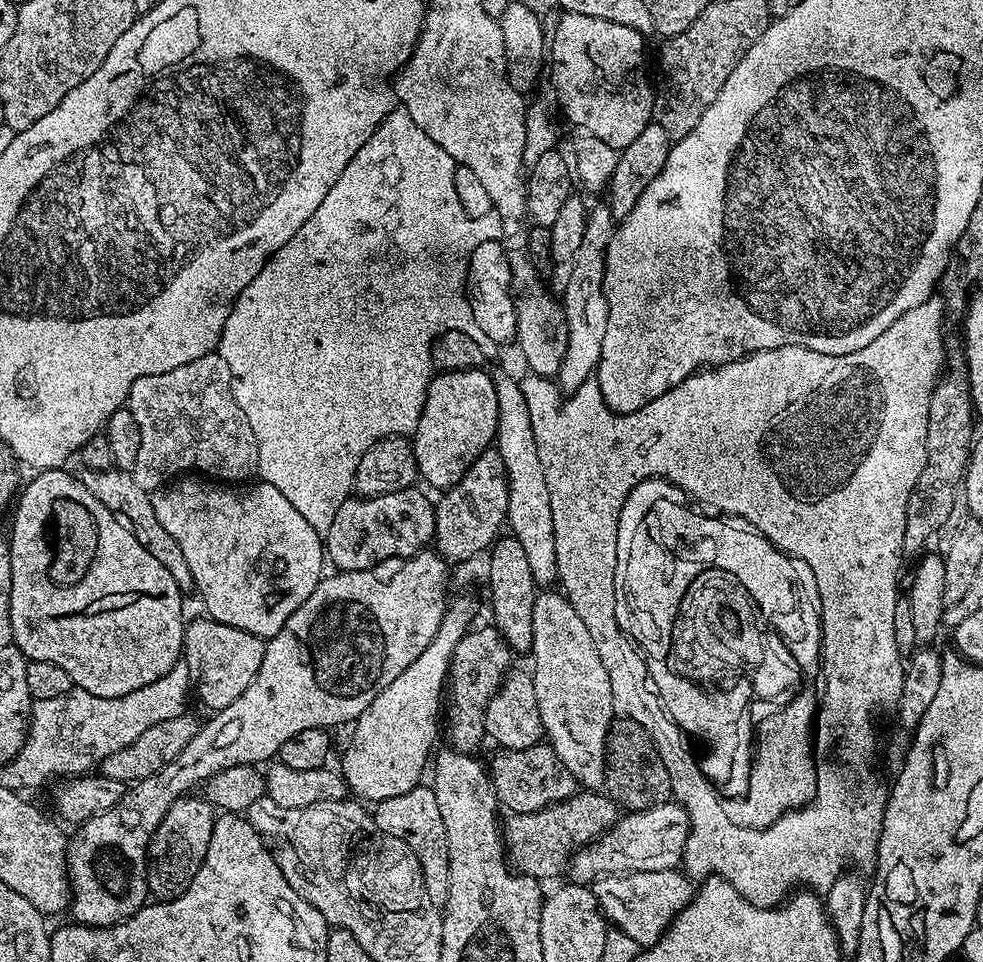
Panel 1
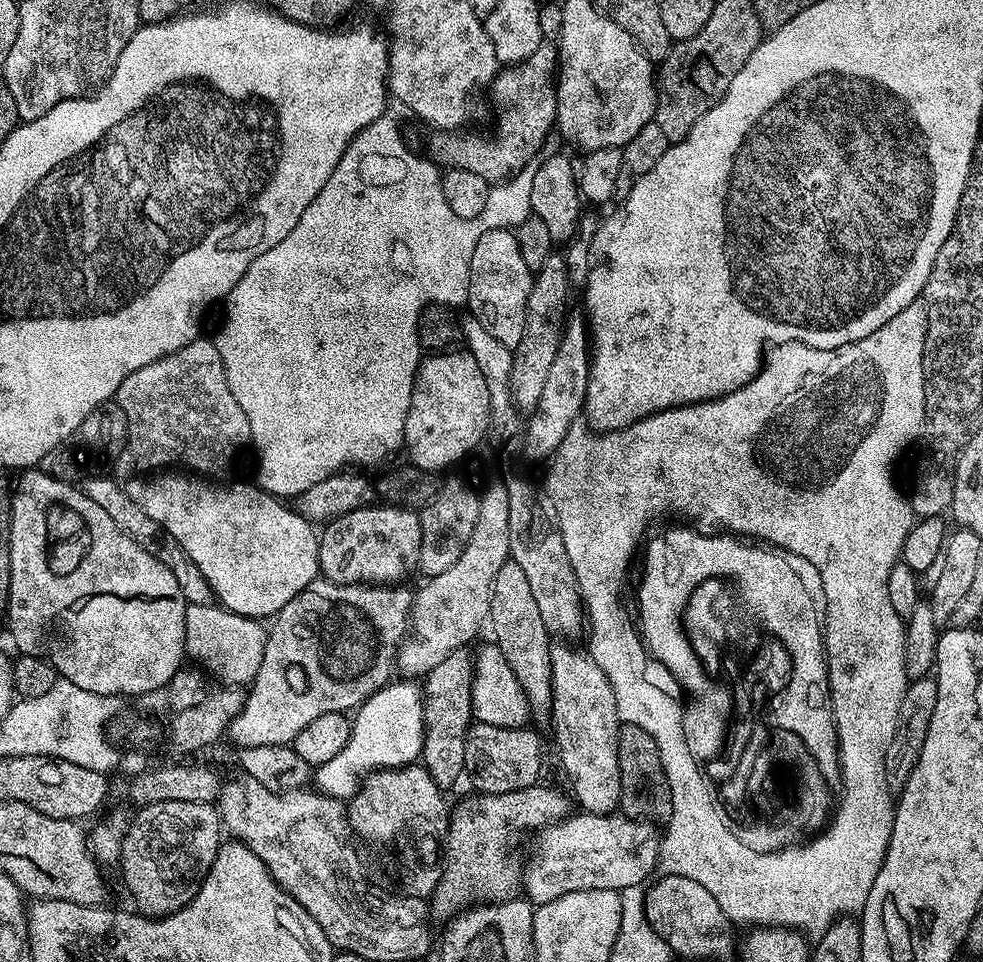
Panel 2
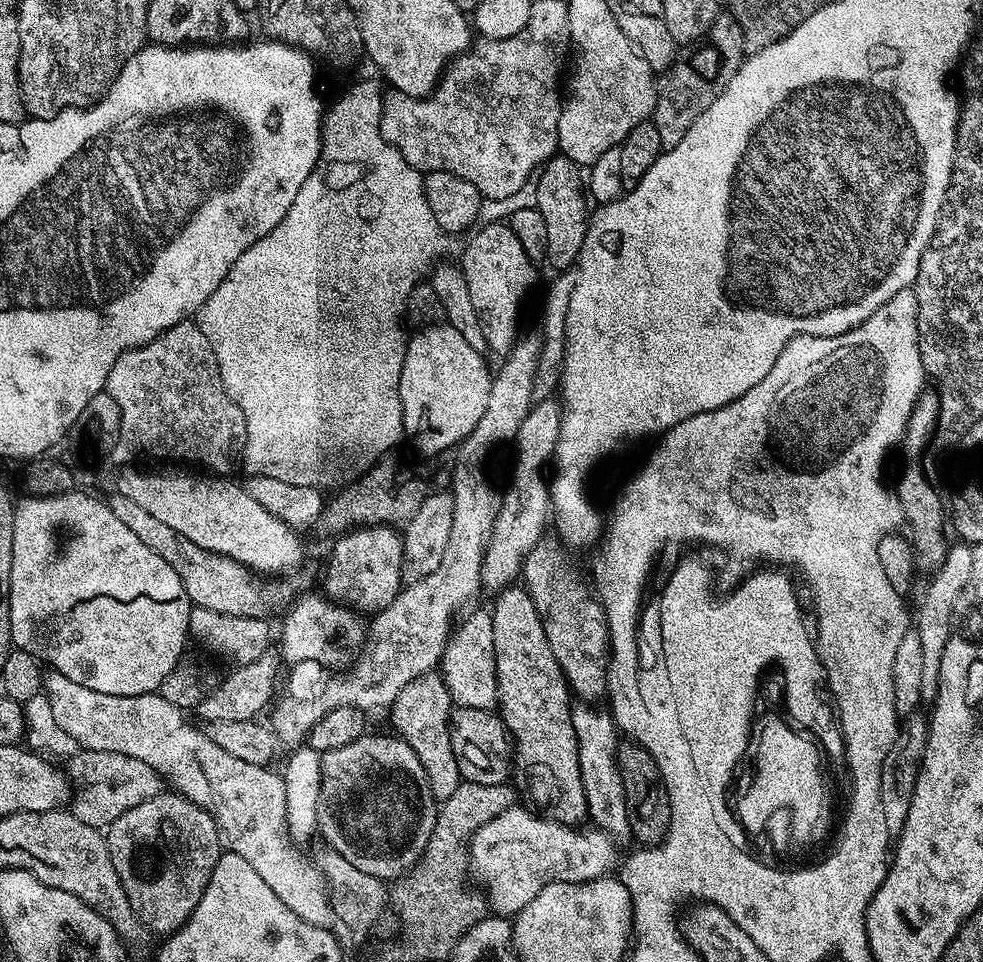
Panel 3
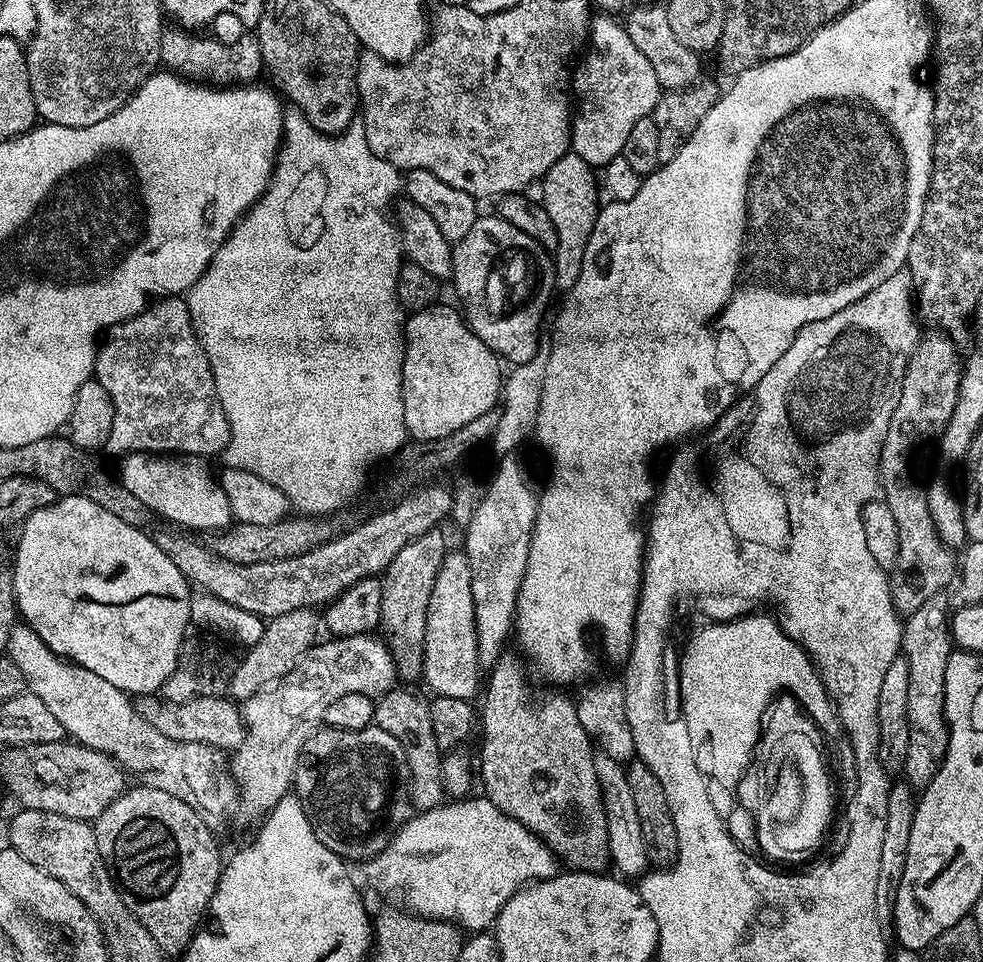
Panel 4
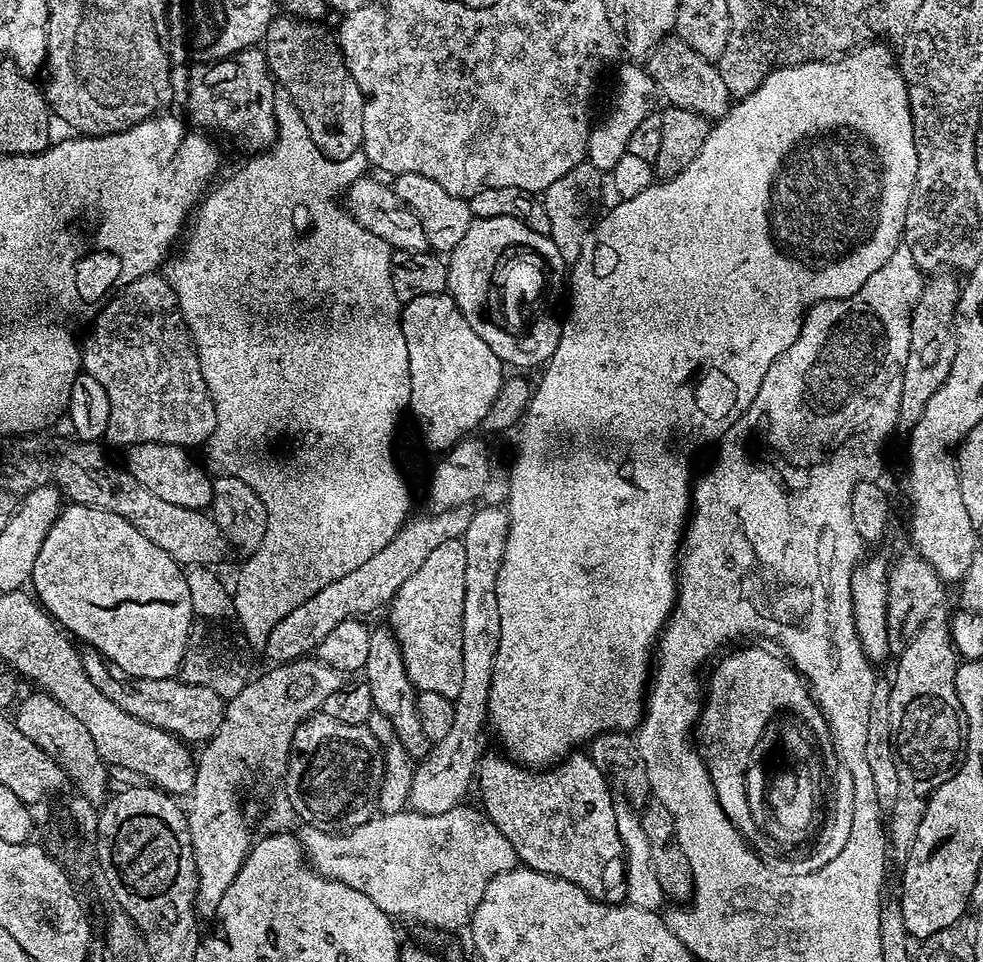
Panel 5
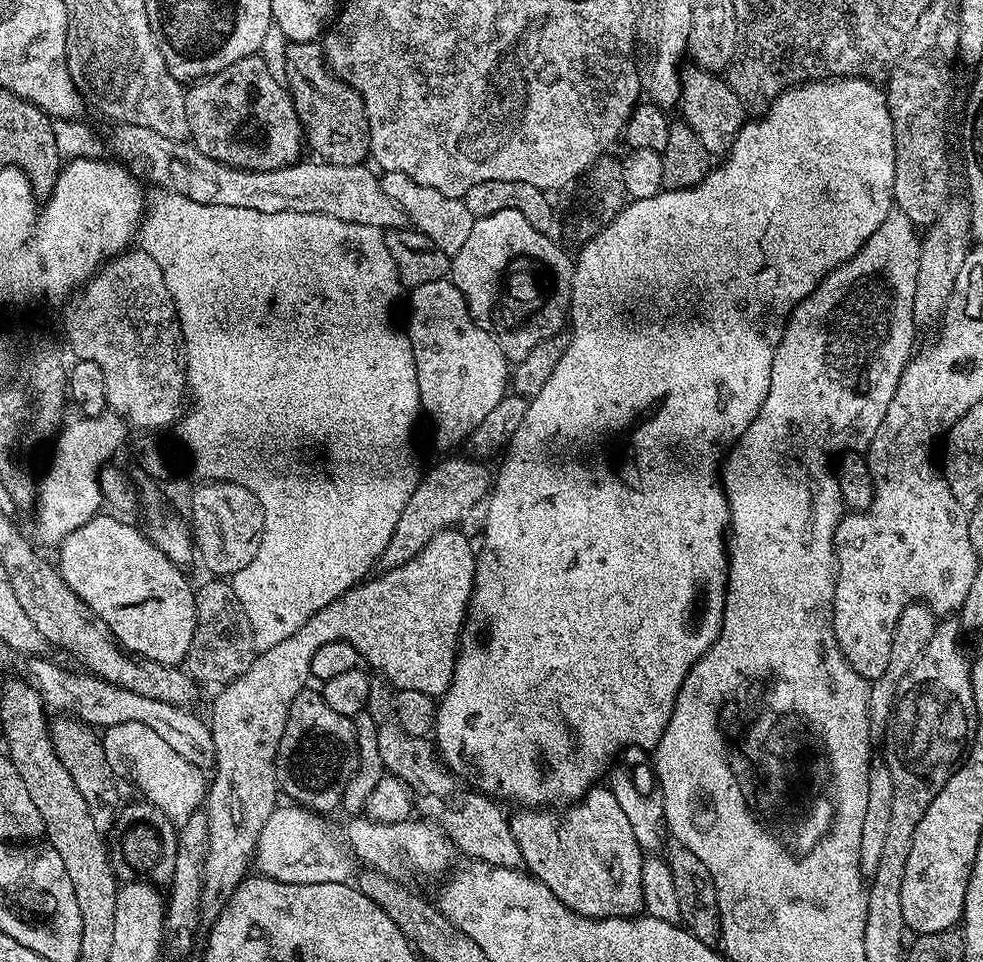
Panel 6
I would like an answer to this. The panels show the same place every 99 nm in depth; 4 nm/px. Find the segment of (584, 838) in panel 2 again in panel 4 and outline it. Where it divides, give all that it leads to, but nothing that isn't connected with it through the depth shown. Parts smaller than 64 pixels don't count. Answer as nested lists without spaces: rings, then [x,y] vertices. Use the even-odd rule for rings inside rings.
[[[477,796],[477,800],[460,798],[409,816],[377,856],[367,857],[363,865],[365,882],[384,896],[400,896],[399,903],[417,916],[425,916],[428,920],[448,920],[472,934],[491,929],[496,915],[517,890],[525,884],[549,880],[557,875],[558,861],[533,832],[522,826],[522,822],[502,814],[502,810],[498,810],[487,796]]]

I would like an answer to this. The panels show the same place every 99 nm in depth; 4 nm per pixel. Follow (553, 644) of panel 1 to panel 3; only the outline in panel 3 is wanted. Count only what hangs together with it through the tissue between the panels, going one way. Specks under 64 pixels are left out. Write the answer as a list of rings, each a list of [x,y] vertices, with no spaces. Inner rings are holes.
[[[596,706],[573,707],[574,734],[578,738],[578,766],[582,770],[582,786],[586,790],[588,815],[591,823],[612,841],[633,839],[630,814],[626,810],[626,790],[622,790],[622,774],[616,761],[618,729],[616,721],[607,711],[599,712]]]

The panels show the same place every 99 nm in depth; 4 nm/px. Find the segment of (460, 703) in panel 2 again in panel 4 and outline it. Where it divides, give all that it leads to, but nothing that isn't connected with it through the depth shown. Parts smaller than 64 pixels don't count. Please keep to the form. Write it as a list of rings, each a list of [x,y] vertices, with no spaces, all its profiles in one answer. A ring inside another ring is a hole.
[[[399,688],[387,691],[376,700],[374,721],[382,730],[386,730],[386,734],[392,735],[394,742],[398,742],[406,754],[413,809],[439,808],[446,796],[441,780],[442,749],[434,738],[434,730],[428,725],[429,701],[423,700],[416,692],[407,692],[406,689]]]

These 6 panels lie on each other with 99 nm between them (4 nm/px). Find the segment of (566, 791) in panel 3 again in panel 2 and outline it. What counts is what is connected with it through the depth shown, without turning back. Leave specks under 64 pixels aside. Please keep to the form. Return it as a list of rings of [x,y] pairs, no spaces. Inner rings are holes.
[[[510,558],[494,578],[488,620],[492,626],[491,639],[498,650],[502,650],[506,662],[510,662],[510,670],[514,670],[514,678],[518,678],[518,686],[522,686],[528,699],[531,715],[547,717],[552,710],[550,650],[553,641],[546,622],[542,622],[534,594],[530,591],[530,581],[522,571],[522,566]]]

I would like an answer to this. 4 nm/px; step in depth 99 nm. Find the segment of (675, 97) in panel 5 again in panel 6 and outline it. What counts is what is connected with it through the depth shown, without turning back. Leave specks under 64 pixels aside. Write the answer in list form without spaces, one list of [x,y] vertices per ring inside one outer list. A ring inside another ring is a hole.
[[[685,67],[680,73],[680,104],[684,108],[683,123],[698,134],[702,146],[706,146],[713,154],[731,153],[732,143],[736,141],[737,134],[746,123],[744,117],[745,101],[728,85],[727,79],[715,76],[704,68]]]

